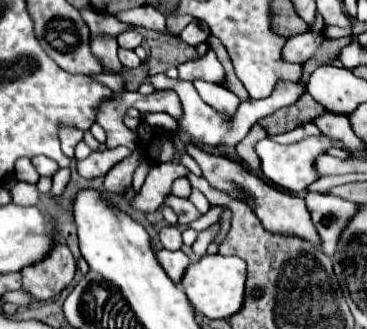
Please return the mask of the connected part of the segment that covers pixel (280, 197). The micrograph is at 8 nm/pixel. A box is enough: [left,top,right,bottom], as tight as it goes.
[185,143,319,245]

